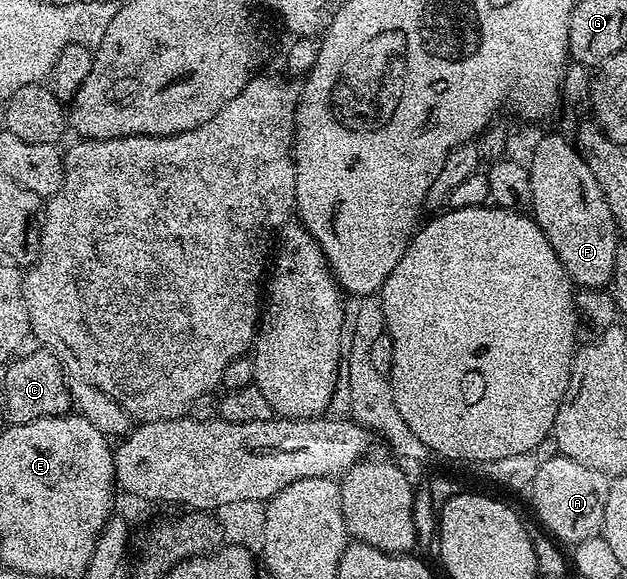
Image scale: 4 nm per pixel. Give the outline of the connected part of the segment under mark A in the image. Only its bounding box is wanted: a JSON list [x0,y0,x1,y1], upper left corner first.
[528,457,611,544]

